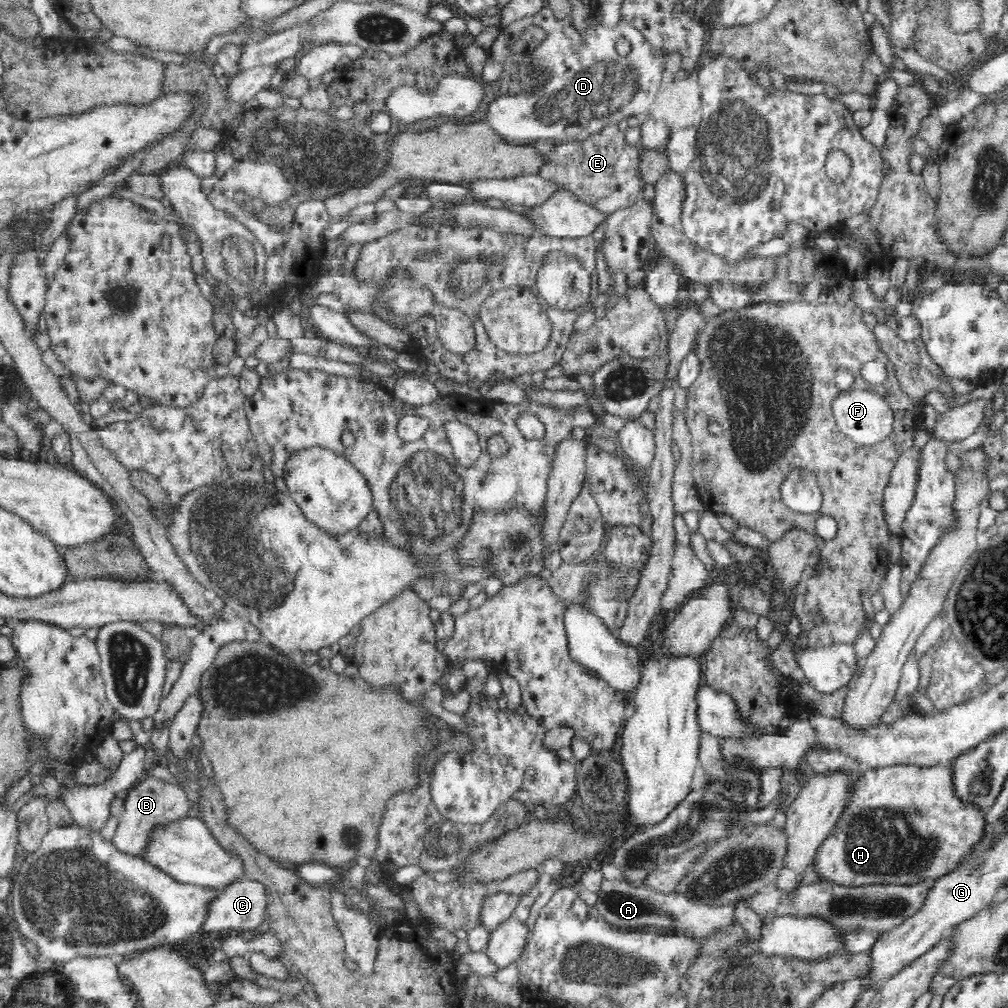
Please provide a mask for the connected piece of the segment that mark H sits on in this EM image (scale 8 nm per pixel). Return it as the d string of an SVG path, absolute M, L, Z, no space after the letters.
M952 764L864 767L846 811L830 836L818 846L814 868L820 878L841 886L909 886L920 881L936 882L973 857L974 848L986 838L987 814L982 806L958 795Z

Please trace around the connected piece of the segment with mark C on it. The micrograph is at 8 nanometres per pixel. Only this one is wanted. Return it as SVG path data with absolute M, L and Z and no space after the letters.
M253 879L237 881L226 888L220 888L221 893L210 904L210 914L204 926L203 931L224 933L231 930L256 930L262 922L267 922L268 910L270 904L269 888L265 883L257 882Z

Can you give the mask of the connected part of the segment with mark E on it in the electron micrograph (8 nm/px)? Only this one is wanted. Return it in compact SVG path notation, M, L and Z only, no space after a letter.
M608 122L604 130L584 140L559 142L548 154L542 154L543 163L538 170L539 175L542 180L564 185L566 190L572 191L582 201L608 214L634 204L642 196L638 167L642 152L639 145L633 146L626 141L625 132L628 128L628 122Z

